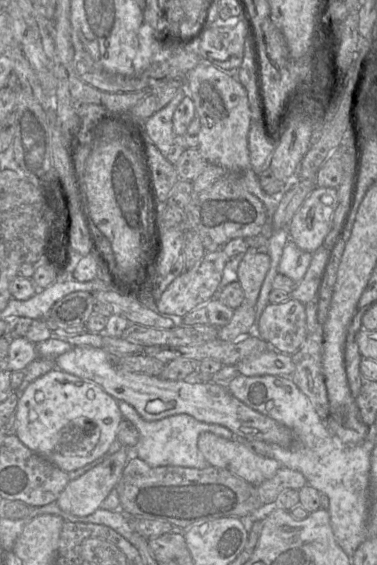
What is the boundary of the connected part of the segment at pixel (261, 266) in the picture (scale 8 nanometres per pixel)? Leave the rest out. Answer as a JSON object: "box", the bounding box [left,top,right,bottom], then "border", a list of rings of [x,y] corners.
{"box":[237,250,270,306],"border":[[[248,250],[237,269],[238,282],[244,292],[243,302],[255,306],[261,285],[270,266],[266,250]]]}

